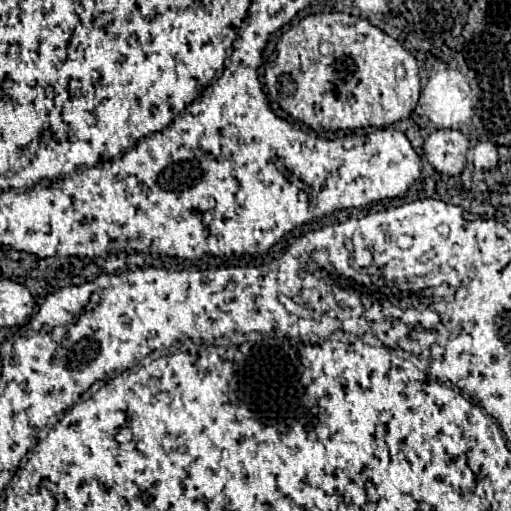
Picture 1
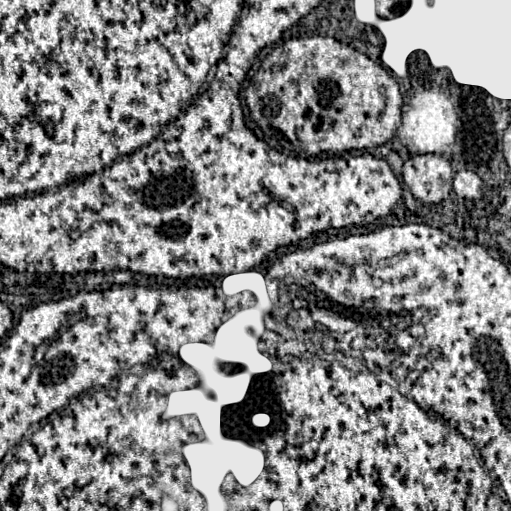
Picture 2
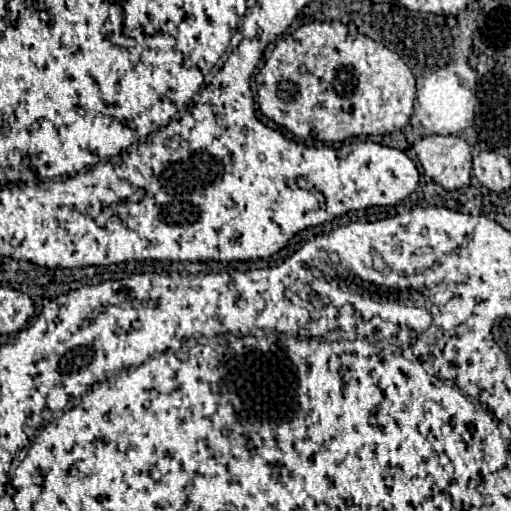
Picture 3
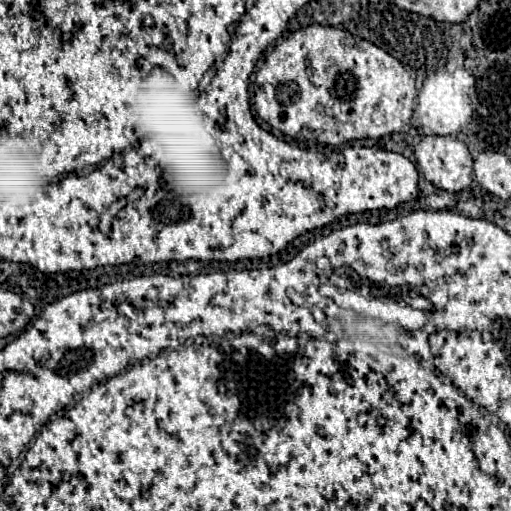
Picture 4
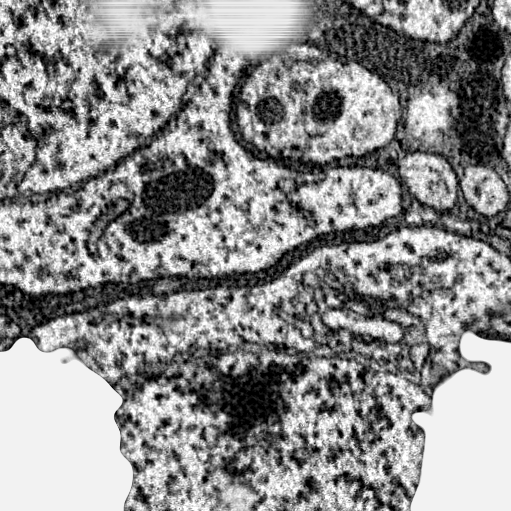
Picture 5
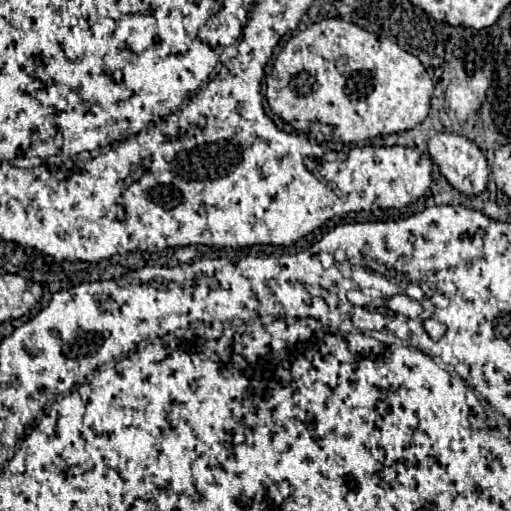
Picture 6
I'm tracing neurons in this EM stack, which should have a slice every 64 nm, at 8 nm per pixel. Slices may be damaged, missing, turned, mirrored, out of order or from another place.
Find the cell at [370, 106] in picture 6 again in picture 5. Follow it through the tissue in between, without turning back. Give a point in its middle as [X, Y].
[306, 104]

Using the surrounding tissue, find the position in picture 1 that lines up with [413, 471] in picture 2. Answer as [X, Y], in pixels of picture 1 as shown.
[438, 449]

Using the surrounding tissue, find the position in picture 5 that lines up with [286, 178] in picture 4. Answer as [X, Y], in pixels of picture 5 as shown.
[271, 194]

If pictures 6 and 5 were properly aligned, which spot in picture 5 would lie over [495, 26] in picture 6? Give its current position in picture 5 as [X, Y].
[458, 46]

